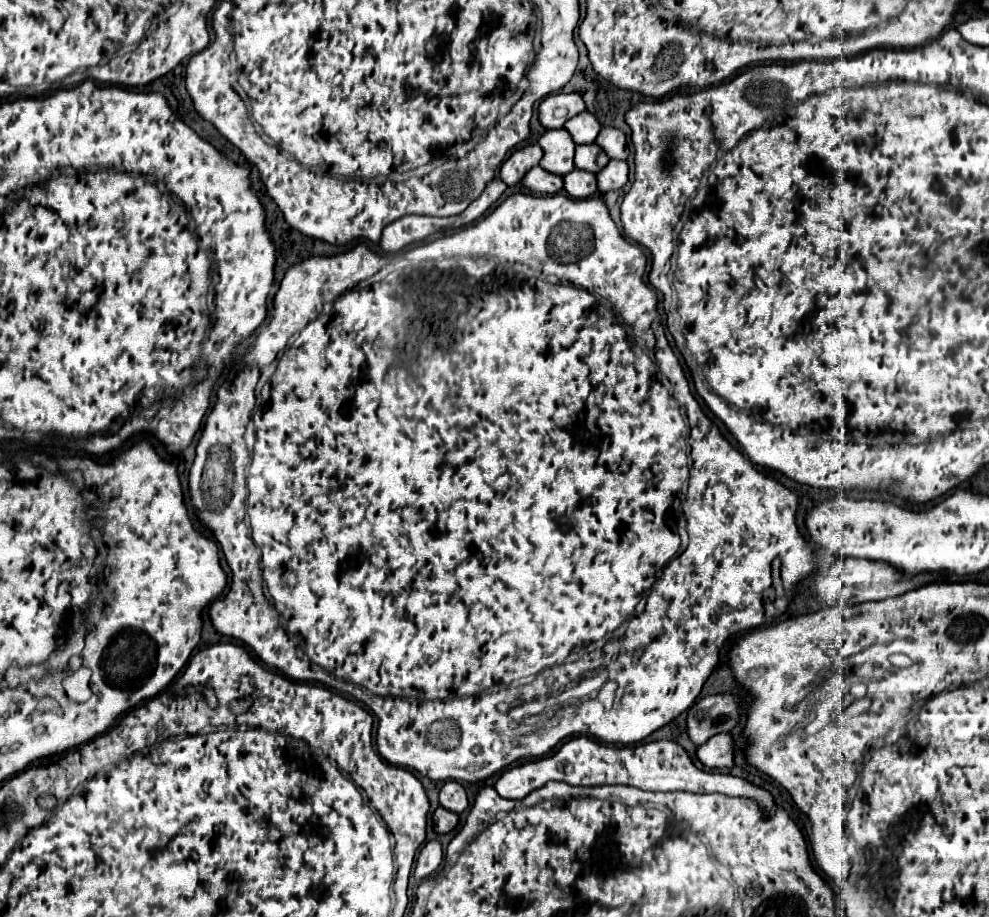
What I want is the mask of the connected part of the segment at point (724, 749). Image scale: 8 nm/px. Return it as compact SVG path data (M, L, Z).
M716 734L710 742L698 748L698 758L708 768L732 768L734 766L734 738L732 734Z

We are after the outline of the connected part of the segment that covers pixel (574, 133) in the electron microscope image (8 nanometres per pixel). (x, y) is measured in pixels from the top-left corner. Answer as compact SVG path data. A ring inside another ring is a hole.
M590 112L578 114L576 118L568 120L564 128L570 132L570 136L576 144L594 144L596 136L600 132L600 124Z

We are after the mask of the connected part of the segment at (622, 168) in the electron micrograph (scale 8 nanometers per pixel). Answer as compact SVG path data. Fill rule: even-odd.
M610 160L604 170L596 174L598 178L598 190L600 192L610 192L610 190L620 190L628 182L628 164Z

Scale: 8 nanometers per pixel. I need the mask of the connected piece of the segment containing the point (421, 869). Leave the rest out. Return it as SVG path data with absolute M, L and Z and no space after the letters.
M432 840L420 850L414 866L414 876L418 880L428 878L440 866L440 862L442 862L442 846L438 840Z

